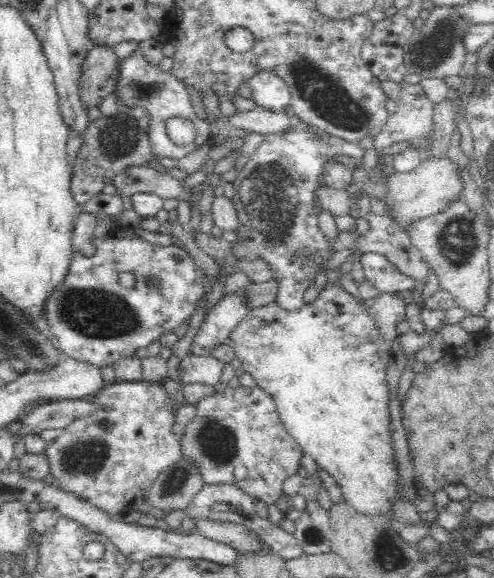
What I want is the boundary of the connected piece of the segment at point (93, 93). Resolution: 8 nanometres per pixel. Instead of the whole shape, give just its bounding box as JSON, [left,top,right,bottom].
[78,45,119,107]

